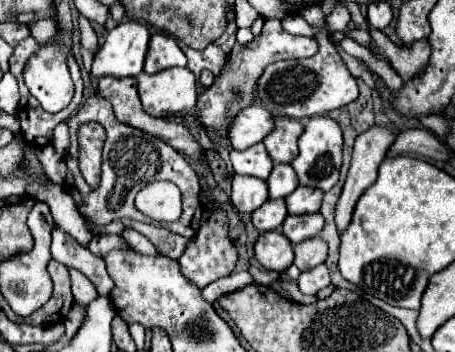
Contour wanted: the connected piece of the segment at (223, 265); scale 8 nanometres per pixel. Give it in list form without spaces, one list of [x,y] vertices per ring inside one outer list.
[[[216,200],[208,202],[204,206],[202,212],[202,220],[200,220],[200,232],[198,236],[188,244],[188,248],[184,250],[184,254],[178,260],[180,264],[180,272],[184,274],[186,280],[190,280],[194,286],[204,288],[210,282],[232,274],[232,270],[238,264],[238,250],[234,246],[234,242],[228,236],[228,214],[226,210],[220,208],[220,204]]]

